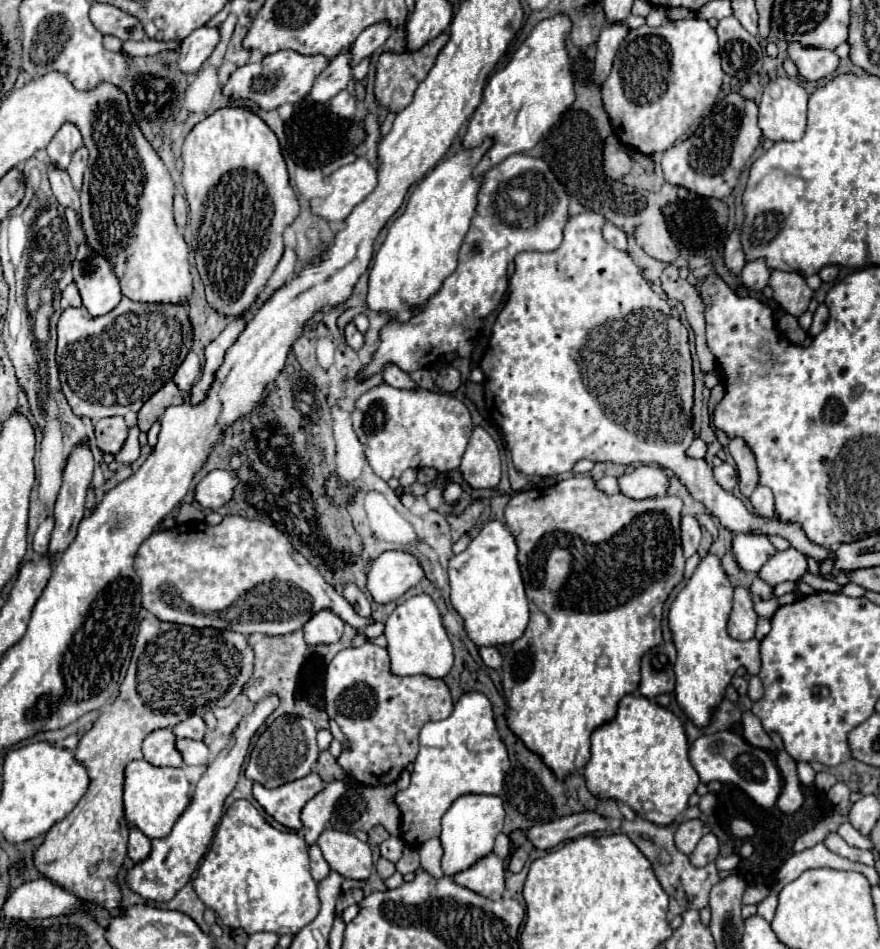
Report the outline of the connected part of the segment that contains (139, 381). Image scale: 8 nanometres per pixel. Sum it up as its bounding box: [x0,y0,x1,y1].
[57,297,193,421]

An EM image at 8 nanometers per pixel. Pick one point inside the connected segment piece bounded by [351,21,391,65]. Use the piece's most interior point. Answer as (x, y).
(373, 37)

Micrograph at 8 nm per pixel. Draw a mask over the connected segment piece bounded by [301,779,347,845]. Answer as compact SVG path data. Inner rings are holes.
M329 781L321 793L317 793L311 801L307 801L307 805L303 807L301 813L301 821L303 821L303 837L307 841L307 845L313 845L319 835L325 831L325 825L333 813L335 803L339 801L339 797L347 791L347 785L343 781Z

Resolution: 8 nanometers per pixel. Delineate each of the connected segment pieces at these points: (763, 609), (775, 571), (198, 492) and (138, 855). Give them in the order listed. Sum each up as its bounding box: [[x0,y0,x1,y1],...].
[[755,599,777,617],[757,547,807,585],[195,471,241,511],[129,829,151,863]]

